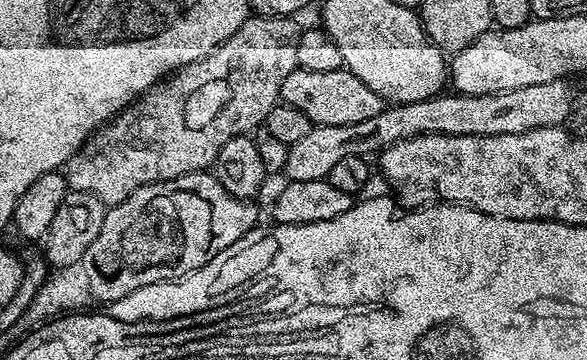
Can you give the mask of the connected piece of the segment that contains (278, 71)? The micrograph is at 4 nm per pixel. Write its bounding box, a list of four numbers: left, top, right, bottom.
[62,16,302,207]

